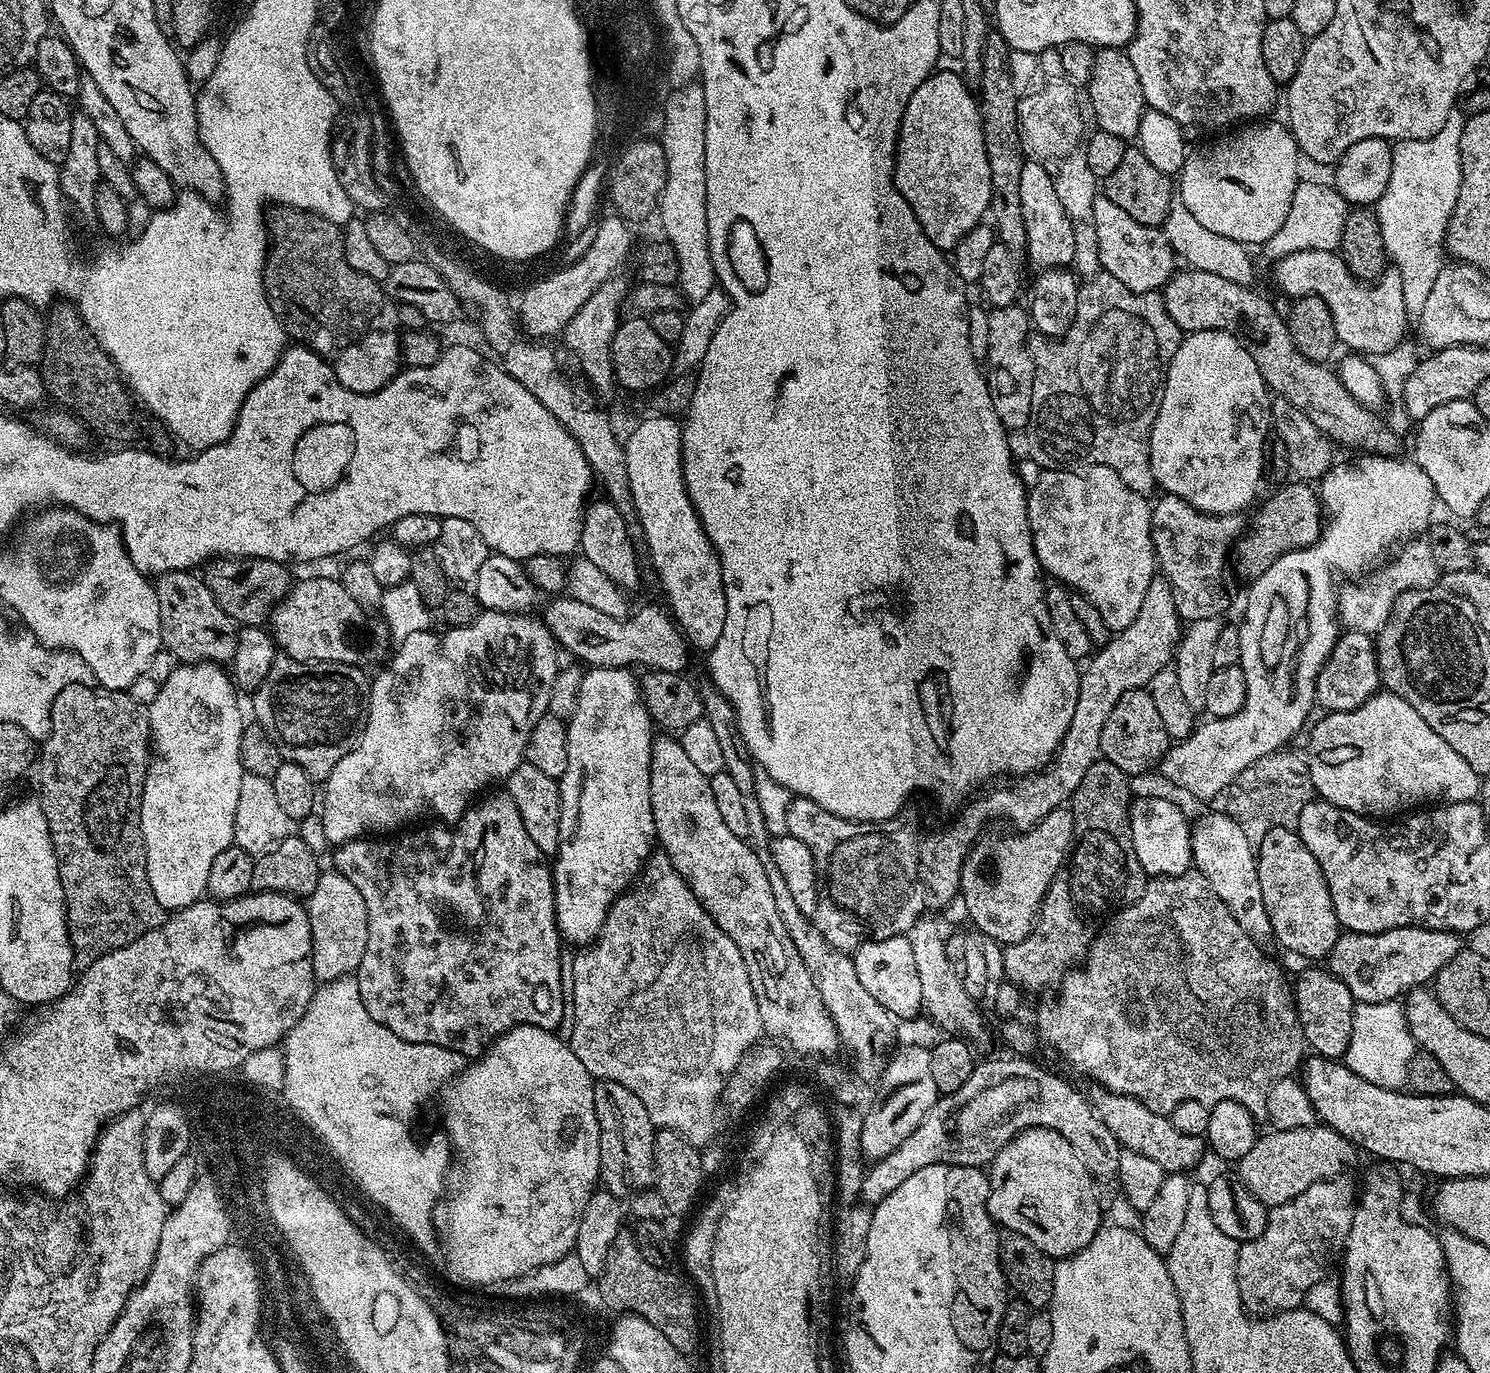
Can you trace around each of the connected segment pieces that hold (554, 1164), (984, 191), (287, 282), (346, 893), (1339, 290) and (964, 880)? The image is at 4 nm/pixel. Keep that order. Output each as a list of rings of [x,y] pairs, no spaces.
[[[519,1024],[496,1037],[479,1058],[473,1059],[463,1072],[453,1076],[443,1085],[443,1092],[444,1120],[448,1123],[446,1136],[451,1147],[455,1151],[457,1148],[464,1159],[464,1184],[458,1185],[457,1188],[449,1187],[446,1195],[439,1201],[436,1212],[440,1217],[440,1233],[444,1235],[444,1244],[448,1244],[448,1253],[443,1263],[449,1264],[462,1279],[470,1280],[474,1284],[500,1284],[503,1280],[519,1281],[542,1265],[553,1264],[555,1260],[569,1255],[576,1246],[578,1226],[582,1222],[586,1202],[590,1202],[600,1180],[600,1131],[598,1114],[594,1110],[594,1078],[586,1070],[586,1066],[578,1062],[578,1054],[574,1054],[571,1043],[561,1040],[555,1031],[547,1028]]]
[[[933,71],[910,94],[906,110],[900,119],[896,139],[896,165],[892,181],[914,210],[926,238],[941,250],[952,250],[961,238],[974,230],[989,215],[992,207],[992,175],[990,158],[986,158],[986,138],[980,117],[977,97],[967,88],[965,77],[959,71]]]
[[[280,206],[272,211],[266,216],[269,246],[264,260],[264,289],[270,310],[274,310],[285,333],[296,339],[293,341],[311,348],[319,356],[335,357],[337,352],[353,344],[373,327],[372,319],[379,314],[380,307],[386,301],[381,281],[358,274],[358,270],[346,262],[341,225],[330,222],[317,212],[303,212],[301,208]]]
[[[321,871],[318,886],[306,898],[306,907],[312,935],[312,973],[317,981],[353,975],[362,962],[362,954],[366,954],[368,937],[366,902],[362,902],[362,894],[358,894],[354,882],[338,871]]]
[[[1302,250],[1298,254],[1283,256],[1275,261],[1276,284],[1291,298],[1317,296],[1330,310],[1334,318],[1336,339],[1348,347],[1352,354],[1375,358],[1405,343],[1404,331],[1410,324],[1406,314],[1406,302],[1402,302],[1402,278],[1394,271],[1385,271],[1379,280],[1371,284],[1358,280],[1340,257],[1339,251]]]
[[[1067,807],[1056,808],[1046,818],[1042,818],[1026,832],[1016,832],[1012,836],[1004,836],[1001,840],[977,839],[968,851],[968,857],[962,866],[960,879],[959,899],[964,899],[964,908],[972,919],[971,927],[981,937],[995,941],[1001,946],[1017,944],[1026,938],[1037,927],[1036,915],[1040,912],[1040,903],[1052,884],[1052,879],[1060,872],[1060,867],[1065,867],[1070,856],[1070,849],[1074,844],[1074,833],[1077,821]]]

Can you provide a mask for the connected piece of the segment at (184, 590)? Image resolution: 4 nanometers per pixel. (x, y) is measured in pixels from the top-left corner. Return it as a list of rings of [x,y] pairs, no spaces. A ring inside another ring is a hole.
[[[191,571],[163,572],[155,577],[160,639],[163,647],[185,664],[215,662],[227,665],[234,658],[238,625],[232,620],[205,586],[203,579]]]

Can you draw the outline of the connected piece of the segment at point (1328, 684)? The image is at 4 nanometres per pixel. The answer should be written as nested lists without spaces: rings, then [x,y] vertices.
[[[1344,630],[1339,633],[1330,658],[1316,680],[1316,703],[1325,713],[1353,712],[1381,691],[1380,667],[1376,661],[1376,641],[1369,633]]]

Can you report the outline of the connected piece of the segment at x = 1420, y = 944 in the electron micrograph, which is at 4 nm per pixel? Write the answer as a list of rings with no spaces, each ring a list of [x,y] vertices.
[[[1395,928],[1375,934],[1345,931],[1338,938],[1332,953],[1326,957],[1326,967],[1339,980],[1346,982],[1352,999],[1361,1004],[1399,1001],[1412,989],[1435,981],[1438,970],[1442,970],[1442,966],[1446,966],[1450,962],[1450,958],[1454,958],[1461,952],[1460,940],[1462,940],[1461,933],[1447,932],[1437,928]]]

